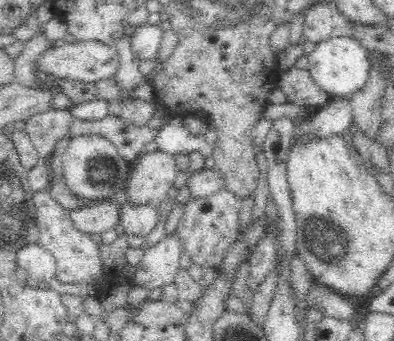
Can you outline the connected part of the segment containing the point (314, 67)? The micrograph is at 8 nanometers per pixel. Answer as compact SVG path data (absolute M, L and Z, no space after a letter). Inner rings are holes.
M339 36L316 43L308 59L308 71L315 83L334 98L351 96L367 85L371 68L368 50L353 37Z

